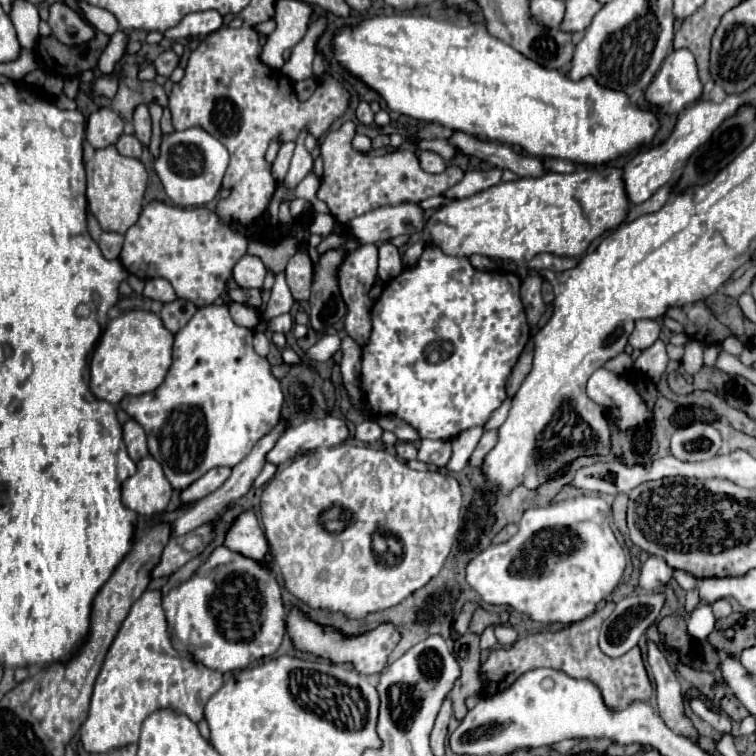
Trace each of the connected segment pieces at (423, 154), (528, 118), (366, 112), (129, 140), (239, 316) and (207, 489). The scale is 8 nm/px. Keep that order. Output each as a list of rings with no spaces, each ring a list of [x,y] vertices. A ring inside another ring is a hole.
[[[420,151],[420,167],[428,173],[442,173],[446,169],[446,163],[440,155],[432,151]]]
[[[378,15],[378,17],[364,19],[360,23],[356,23],[354,27],[340,27],[332,37],[332,51],[334,51],[338,65],[344,67],[352,77],[360,79],[370,89],[374,89],[386,101],[388,109],[402,113],[402,115],[408,115],[408,117],[418,119],[418,121],[434,121],[434,123],[440,123],[448,129],[458,129],[458,131],[464,131],[464,133],[470,133],[470,135],[476,135],[482,139],[500,141],[500,143],[508,143],[508,145],[520,145],[532,157],[560,157],[560,159],[568,159],[568,161],[576,161],[576,163],[602,165],[602,163],[608,163],[620,155],[630,153],[634,147],[638,147],[642,143],[650,143],[658,131],[656,115],[652,111],[644,111],[644,109],[638,109],[636,105],[632,105],[622,91],[612,91],[612,89],[600,87],[592,77],[572,81],[568,75],[562,75],[556,69],[546,69],[546,67],[526,59],[522,53],[518,53],[516,49],[512,49],[504,41],[492,37],[484,27],[474,27],[472,23],[470,25],[454,25],[450,21],[432,19],[428,15],[422,15],[422,17],[420,15]]]
[[[360,103],[360,105],[356,107],[356,119],[358,119],[360,123],[364,123],[364,125],[370,125],[370,123],[374,121],[374,113],[372,113],[372,109],[370,109],[368,103]]]
[[[122,135],[116,141],[116,149],[122,155],[128,155],[128,157],[140,157],[140,153],[142,153],[142,145],[140,145],[140,141],[134,135]]]
[[[228,303],[228,309],[234,323],[238,323],[240,327],[254,329],[260,323],[260,311],[256,307],[250,307],[244,303]]]
[[[216,467],[216,469],[210,469],[204,477],[200,477],[198,481],[194,481],[188,489],[184,489],[180,493],[180,499],[184,503],[188,501],[198,501],[210,493],[214,493],[226,479],[230,477],[230,467]]]

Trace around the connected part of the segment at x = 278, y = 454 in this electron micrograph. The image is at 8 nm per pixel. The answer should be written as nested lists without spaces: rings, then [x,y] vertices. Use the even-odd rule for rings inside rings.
[[[326,415],[322,419],[308,419],[300,425],[288,427],[286,433],[278,439],[276,447],[268,453],[268,461],[282,465],[296,455],[318,447],[334,447],[348,439],[348,427],[342,419]]]

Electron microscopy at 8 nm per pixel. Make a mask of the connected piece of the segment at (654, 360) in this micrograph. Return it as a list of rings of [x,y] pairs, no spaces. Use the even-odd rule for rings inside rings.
[[[658,339],[652,347],[644,349],[644,351],[640,353],[640,357],[636,359],[634,365],[636,365],[640,371],[644,371],[654,383],[658,383],[660,377],[662,377],[662,373],[666,371],[666,365],[668,365],[668,355],[666,355],[664,343]]]

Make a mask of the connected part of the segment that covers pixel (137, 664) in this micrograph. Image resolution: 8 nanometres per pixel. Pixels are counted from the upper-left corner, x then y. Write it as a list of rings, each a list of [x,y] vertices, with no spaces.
[[[146,591],[142,597],[132,605],[128,617],[124,619],[114,643],[110,645],[106,653],[106,661],[102,665],[102,671],[94,685],[94,695],[90,703],[90,713],[86,723],[80,729],[82,745],[86,751],[98,753],[98,751],[112,751],[114,747],[124,747],[138,741],[140,725],[142,721],[156,709],[172,707],[178,713],[188,715],[192,721],[200,721],[204,717],[204,705],[208,699],[222,687],[222,673],[208,669],[206,665],[192,661],[190,653],[176,651],[170,645],[168,637],[168,623],[162,609],[162,591]]]

